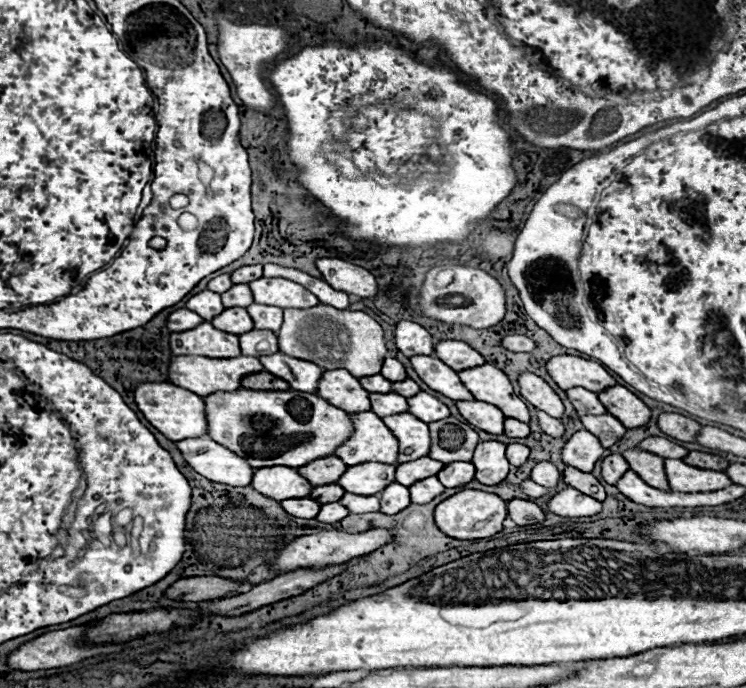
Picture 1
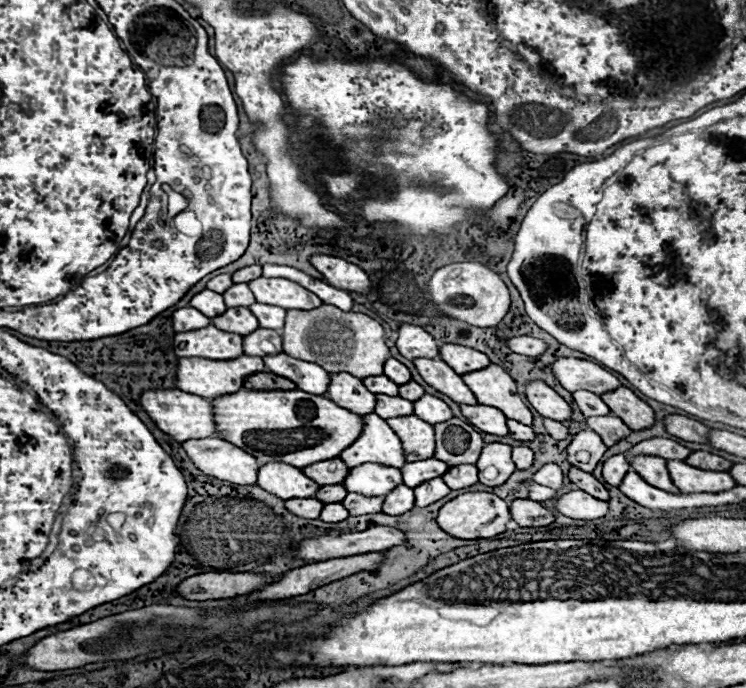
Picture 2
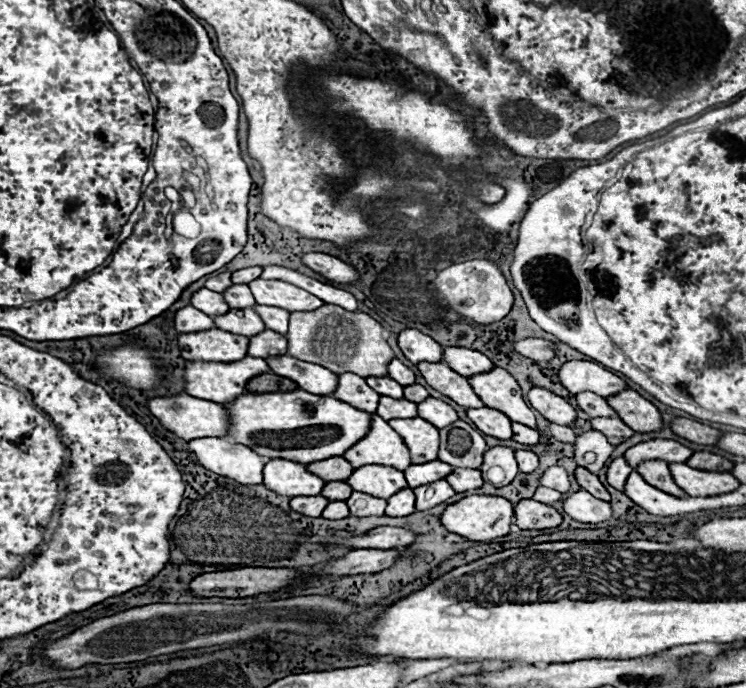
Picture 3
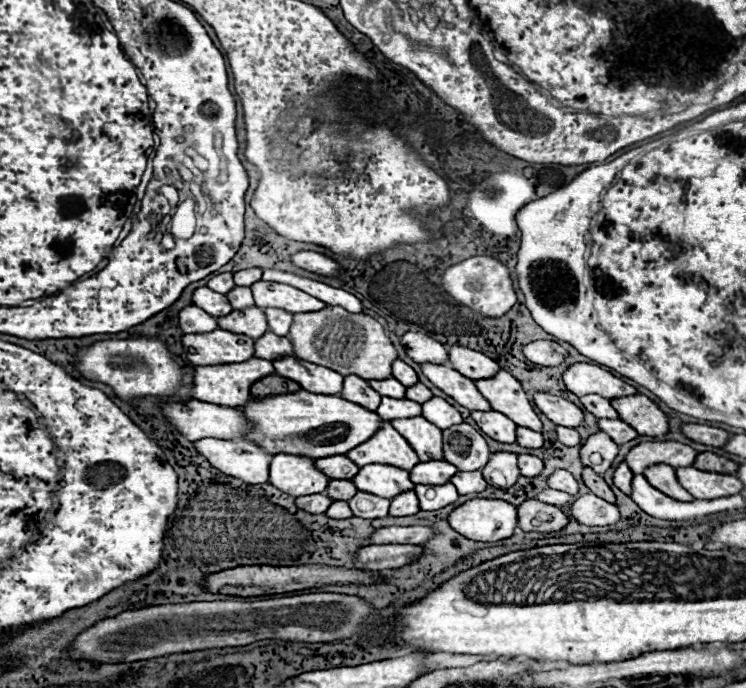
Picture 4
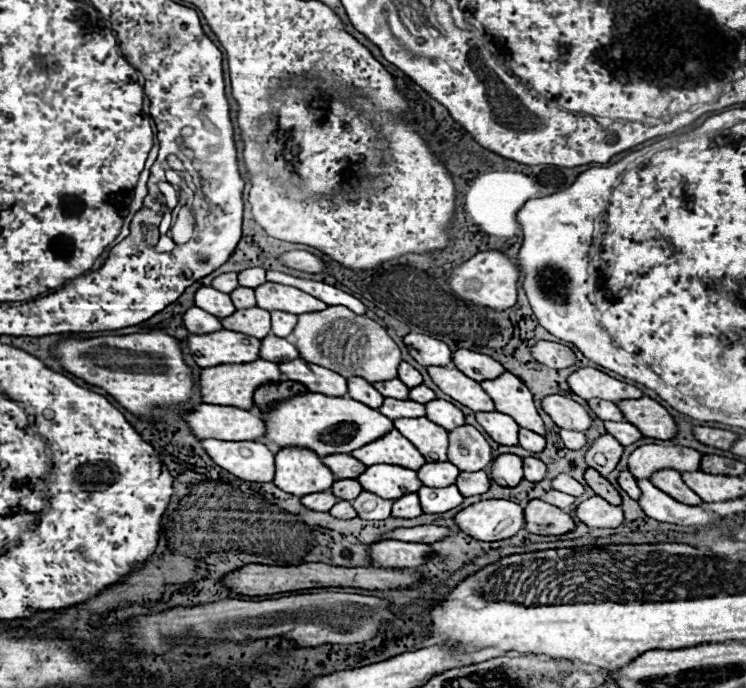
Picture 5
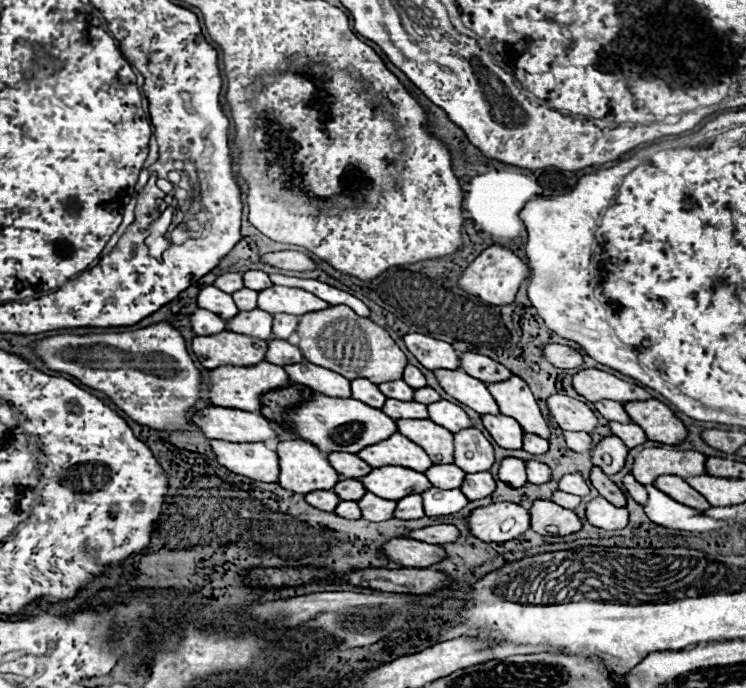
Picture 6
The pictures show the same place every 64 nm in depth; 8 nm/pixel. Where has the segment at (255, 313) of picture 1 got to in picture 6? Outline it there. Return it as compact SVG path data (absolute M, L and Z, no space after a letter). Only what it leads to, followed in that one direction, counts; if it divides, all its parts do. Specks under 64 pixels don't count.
M274 316L272 332L276 334L276 338L286 340L298 328L298 322L300 322L300 316Z

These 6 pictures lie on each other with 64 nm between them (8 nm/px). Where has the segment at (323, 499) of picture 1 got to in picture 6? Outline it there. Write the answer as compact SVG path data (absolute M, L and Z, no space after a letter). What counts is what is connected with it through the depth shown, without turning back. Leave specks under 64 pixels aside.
M356 478L340 480L332 490L338 492L338 496L340 496L342 500L360 500L360 498L366 494L366 488L364 488L362 482L356 480Z

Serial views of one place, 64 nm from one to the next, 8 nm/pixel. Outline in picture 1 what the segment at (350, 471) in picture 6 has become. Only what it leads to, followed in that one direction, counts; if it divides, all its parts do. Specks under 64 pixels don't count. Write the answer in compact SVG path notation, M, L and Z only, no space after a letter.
M326 456L326 458L318 458L302 468L298 468L298 472L312 484L312 486L322 486L322 484L332 484L338 482L338 476L342 476L342 472L346 472L346 464L342 464L342 460L338 460L336 456Z

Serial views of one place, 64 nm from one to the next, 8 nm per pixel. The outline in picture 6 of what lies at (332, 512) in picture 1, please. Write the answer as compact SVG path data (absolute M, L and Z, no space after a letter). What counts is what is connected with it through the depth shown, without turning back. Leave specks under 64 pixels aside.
M342 500L336 510L334 510L338 516L346 516L346 518L362 518L362 512L358 508L358 502L354 500Z

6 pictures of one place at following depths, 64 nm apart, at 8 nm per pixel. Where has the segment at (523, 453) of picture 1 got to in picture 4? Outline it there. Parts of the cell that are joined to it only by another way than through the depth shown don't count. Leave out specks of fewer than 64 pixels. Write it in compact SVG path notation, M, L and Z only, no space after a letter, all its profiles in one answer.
M520 454L518 456L518 464L520 464L522 476L526 476L526 478L536 478L544 468L542 460L536 458L536 456L530 456L530 454Z

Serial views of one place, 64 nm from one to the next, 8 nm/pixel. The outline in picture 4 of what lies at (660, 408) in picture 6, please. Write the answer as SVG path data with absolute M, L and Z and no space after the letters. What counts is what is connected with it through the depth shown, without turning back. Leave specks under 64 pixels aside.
M642 394L622 396L614 398L612 406L618 410L620 418L626 420L638 434L656 438L668 434L668 416L650 398Z

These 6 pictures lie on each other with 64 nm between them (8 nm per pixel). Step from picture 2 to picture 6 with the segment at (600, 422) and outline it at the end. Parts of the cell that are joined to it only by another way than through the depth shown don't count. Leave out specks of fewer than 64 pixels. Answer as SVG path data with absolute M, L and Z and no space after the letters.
M610 422L610 428L612 428L612 434L622 438L622 442L628 446L628 448L634 448L638 444L644 444L648 438L644 434L644 430L638 426L638 424L620 424L620 422Z

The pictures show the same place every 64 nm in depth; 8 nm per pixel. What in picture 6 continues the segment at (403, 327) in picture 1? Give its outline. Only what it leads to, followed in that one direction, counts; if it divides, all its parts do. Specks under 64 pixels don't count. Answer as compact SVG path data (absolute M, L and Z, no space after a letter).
M406 334L404 336L406 348L418 358L418 362L428 370L438 368L460 368L460 358L454 348L442 340L430 338L426 334Z

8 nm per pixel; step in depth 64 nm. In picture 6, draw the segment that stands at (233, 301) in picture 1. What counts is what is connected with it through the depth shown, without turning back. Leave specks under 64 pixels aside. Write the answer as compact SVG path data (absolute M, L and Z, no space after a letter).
M242 288L242 290L234 292L234 294L232 294L232 298L234 298L234 302L236 302L238 310L248 312L250 308L256 308L256 298L258 298L258 292L248 290L248 288Z

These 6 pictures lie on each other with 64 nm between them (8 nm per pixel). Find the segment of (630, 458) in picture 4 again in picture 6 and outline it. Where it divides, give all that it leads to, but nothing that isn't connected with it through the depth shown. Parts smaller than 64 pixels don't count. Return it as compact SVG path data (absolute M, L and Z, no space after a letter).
M646 448L634 458L632 474L642 484L654 484L658 476L674 474L684 480L706 474L706 458L700 452L680 452L670 448Z

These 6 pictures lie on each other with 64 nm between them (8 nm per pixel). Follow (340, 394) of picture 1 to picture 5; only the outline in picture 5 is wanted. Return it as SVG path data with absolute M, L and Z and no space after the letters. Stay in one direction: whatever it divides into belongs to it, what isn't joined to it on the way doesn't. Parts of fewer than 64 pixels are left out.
M350 378L348 380L348 396L370 406L370 408L380 408L384 396L364 378Z

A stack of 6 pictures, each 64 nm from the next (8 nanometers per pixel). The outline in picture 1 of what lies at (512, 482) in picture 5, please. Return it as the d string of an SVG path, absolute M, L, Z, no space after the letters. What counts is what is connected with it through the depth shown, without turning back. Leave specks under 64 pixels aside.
M480 442L474 450L474 460L472 464L476 466L476 480L494 486L506 480L510 472L510 462L506 458L506 444L502 442Z

